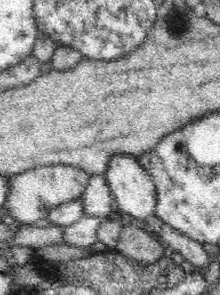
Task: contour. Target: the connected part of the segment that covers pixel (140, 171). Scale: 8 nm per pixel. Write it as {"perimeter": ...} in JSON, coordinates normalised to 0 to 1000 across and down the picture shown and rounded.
{"perimeter":[[[527,522],[473,593],[545,715],[627,749],[659,749],[705,725],[718,681],[709,631],[627,539],[577,522]]]}

